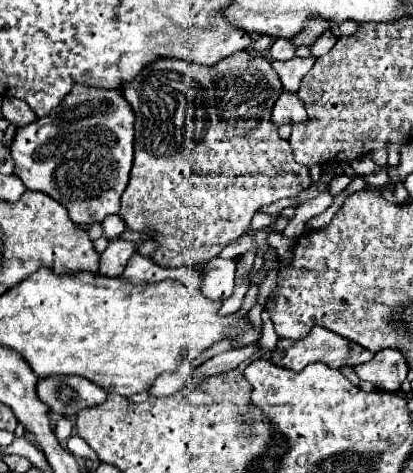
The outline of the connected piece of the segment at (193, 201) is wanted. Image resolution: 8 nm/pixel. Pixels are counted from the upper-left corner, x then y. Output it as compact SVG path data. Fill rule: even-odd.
M238 51L214 67L180 59L158 59L154 65L148 65L132 85L126 85L124 97L136 115L134 165L118 215L130 231L154 231L154 241L158 241L160 247L148 257L156 265L182 267L214 259L224 245L236 241L248 229L258 209L284 197L296 197L310 187L308 169L294 161L290 143L280 139L278 127L270 121L270 109L280 93L282 83L270 61L250 51ZM208 87L210 93L216 89L216 95L210 99L206 97Z

